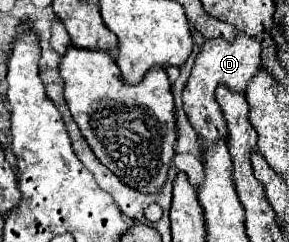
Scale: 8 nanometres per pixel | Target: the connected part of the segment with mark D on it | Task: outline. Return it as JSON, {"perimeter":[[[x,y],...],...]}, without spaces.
{"perimeter":[[[237,31],[235,41],[227,43],[223,39],[211,39],[211,41],[203,41],[201,51],[195,59],[189,83],[183,91],[183,109],[189,117],[189,123],[193,125],[193,129],[199,135],[199,141],[203,147],[211,147],[211,143],[215,143],[215,139],[225,139],[227,137],[227,121],[221,113],[221,107],[215,99],[215,91],[219,85],[225,85],[229,91],[235,93],[245,93],[247,83],[251,81],[251,75],[255,75],[255,71],[261,65],[261,45],[243,35],[241,31]]]}

